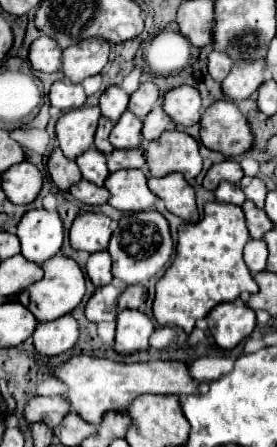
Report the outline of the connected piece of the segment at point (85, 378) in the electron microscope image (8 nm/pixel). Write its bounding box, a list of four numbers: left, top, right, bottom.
[53,355,197,425]

